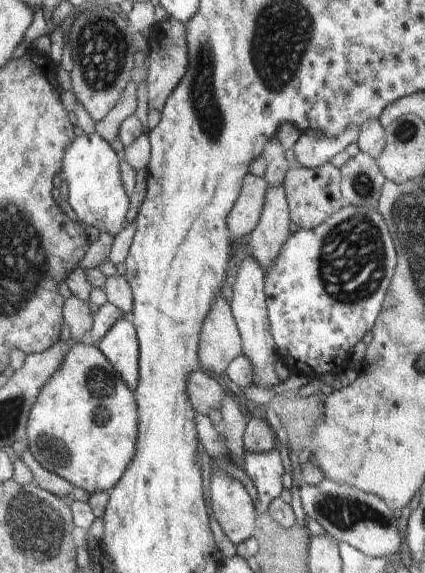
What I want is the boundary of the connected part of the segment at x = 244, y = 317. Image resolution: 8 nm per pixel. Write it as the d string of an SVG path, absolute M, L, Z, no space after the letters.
M247 251L243 260L238 266L238 275L236 275L236 282L232 289L231 310L242 340L242 354L244 354L244 357L248 357L250 365L252 365L252 371L254 371L252 385L266 389L274 387L280 382L274 367L274 363L280 355L270 333L270 321L265 302L264 271L256 263L256 259L247 254Z

